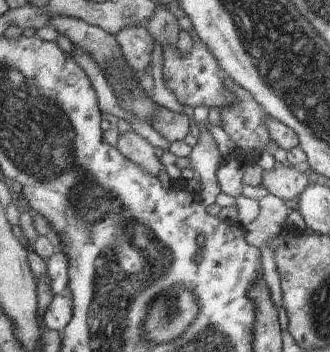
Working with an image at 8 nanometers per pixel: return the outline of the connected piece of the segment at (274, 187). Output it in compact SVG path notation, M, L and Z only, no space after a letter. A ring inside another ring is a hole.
M276 168L265 170L263 181L265 188L275 196L290 202L299 202L301 196L313 184L314 176L307 168Z

